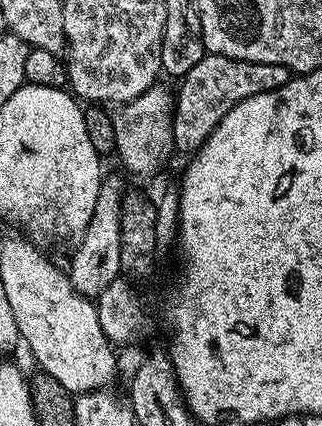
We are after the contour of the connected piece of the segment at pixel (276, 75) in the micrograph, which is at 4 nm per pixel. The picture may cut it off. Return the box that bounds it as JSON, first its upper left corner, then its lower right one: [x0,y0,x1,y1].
[173,54,290,153]

